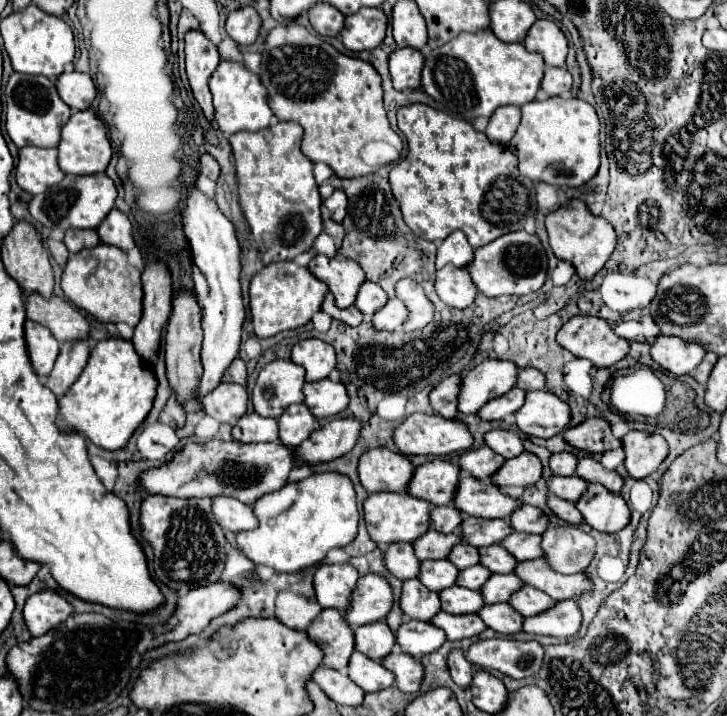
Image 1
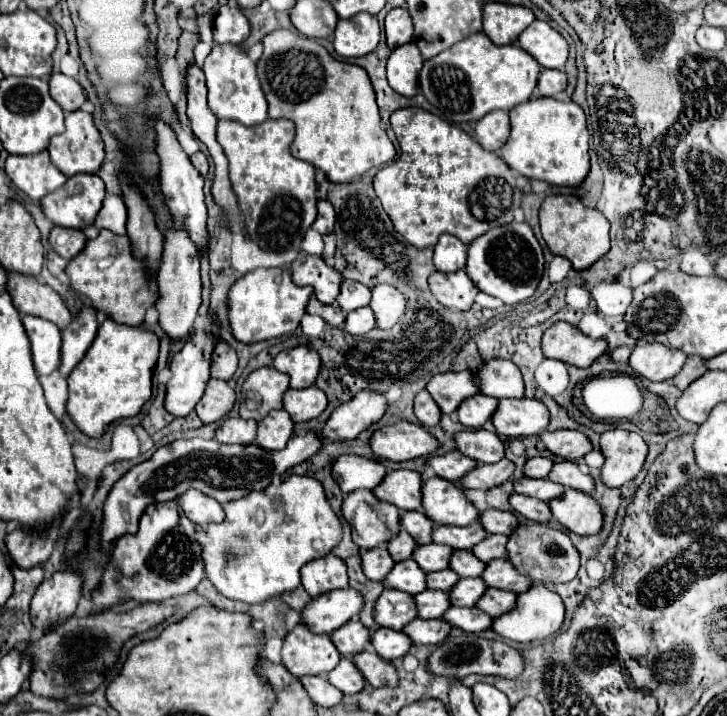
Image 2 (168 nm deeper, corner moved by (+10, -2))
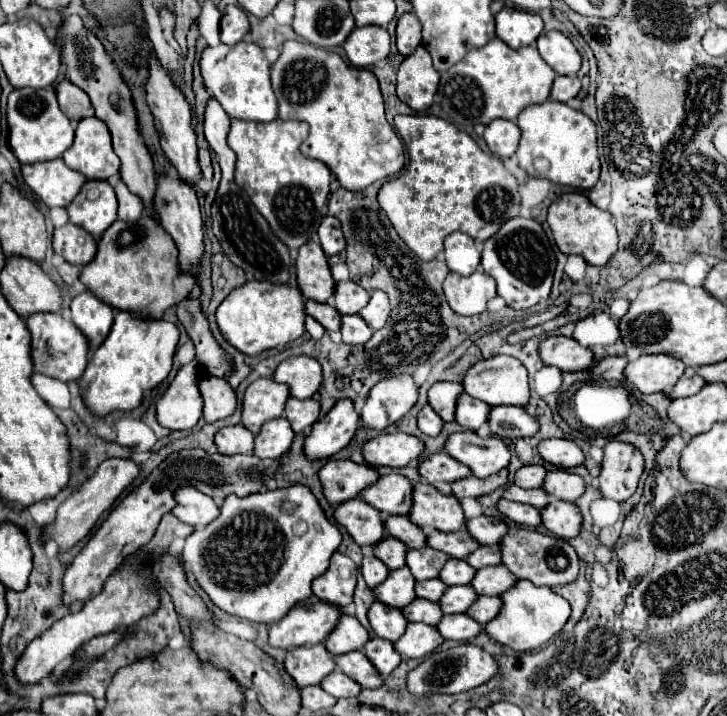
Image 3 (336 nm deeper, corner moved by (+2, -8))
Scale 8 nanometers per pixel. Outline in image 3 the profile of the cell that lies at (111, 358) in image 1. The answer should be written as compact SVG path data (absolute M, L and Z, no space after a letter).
M118 312L108 338L90 356L90 362L78 380L86 408L98 418L116 410L128 412L138 408L144 400L144 392L156 388L170 374L176 344L178 328L174 324L164 320L134 320L128 312Z

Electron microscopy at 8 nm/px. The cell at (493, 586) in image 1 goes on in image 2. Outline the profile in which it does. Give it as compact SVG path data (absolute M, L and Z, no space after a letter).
M460 578L460 582L448 594L452 606L474 606L484 592L486 592L486 584L482 578Z

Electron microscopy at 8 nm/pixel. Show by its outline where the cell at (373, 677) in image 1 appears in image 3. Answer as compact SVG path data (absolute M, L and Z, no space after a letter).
M338 670L336 672L332 672L332 674L328 674L324 680L322 680L322 684L320 684L328 694L332 694L334 698L344 698L344 696L358 696L360 694L360 690L362 690L362 686L356 682L356 680L352 680L352 678L348 678L346 674L340 674Z

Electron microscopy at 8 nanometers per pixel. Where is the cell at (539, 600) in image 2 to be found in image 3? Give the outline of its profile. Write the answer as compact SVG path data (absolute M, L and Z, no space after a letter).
M518 580L516 588L504 592L502 596L504 608L500 614L486 624L486 632L492 640L516 650L516 652L532 652L544 646L554 634L558 634L566 620L570 618L570 604L560 594L552 592L550 588L540 588L528 584L528 580Z

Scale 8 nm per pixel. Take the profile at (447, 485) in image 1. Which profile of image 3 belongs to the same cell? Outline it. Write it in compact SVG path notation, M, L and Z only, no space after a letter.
M386 474L368 486L360 496L382 514L408 514L412 508L414 484L402 474Z

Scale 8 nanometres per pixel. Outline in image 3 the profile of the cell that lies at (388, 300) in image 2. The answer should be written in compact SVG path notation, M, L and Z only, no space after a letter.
M374 290L372 292L372 298L368 302L366 308L362 308L358 314L364 316L364 320L374 328L374 330L380 330L386 326L388 318L390 318L390 300L388 300L388 294L382 292L382 290Z

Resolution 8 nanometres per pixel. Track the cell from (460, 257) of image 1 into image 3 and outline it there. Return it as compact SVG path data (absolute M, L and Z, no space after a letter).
M450 234L444 240L444 254L448 270L460 276L470 276L480 266L480 244L476 244L468 234Z

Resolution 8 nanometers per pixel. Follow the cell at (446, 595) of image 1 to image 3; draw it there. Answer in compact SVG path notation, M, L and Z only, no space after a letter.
M416 598L412 604L408 604L404 608L404 616L410 622L424 622L424 624L432 624L436 626L442 620L442 608L438 602L432 600L424 600L424 598Z

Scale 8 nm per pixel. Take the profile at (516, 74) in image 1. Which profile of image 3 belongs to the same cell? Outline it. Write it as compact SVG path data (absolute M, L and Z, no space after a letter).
M494 38L486 46L470 50L464 60L440 76L438 100L442 110L460 126L490 124L496 118L516 120L524 108L542 104L548 98L554 76L556 72L540 58L534 46L512 50Z

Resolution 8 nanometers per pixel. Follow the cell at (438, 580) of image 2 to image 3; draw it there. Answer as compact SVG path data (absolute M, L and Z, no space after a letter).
M432 578L432 580L424 580L416 584L416 596L420 598L428 598L428 600L440 600L442 594L446 592L446 584L440 578Z

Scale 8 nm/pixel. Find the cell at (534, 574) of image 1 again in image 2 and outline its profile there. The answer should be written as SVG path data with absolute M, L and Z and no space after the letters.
M506 560L488 562L486 568L484 568L484 574L480 578L484 578L486 586L500 588L500 590L510 590L510 592L516 592L516 594L528 590L530 584L532 584L532 580L518 574L516 568L512 564L508 564Z

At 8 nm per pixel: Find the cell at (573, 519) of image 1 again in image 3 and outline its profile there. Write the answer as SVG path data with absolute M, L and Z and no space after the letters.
M500 500L498 510L502 514L506 514L510 520L524 524L524 526L540 526L542 518L540 518L540 510L522 502L510 502L510 500Z

